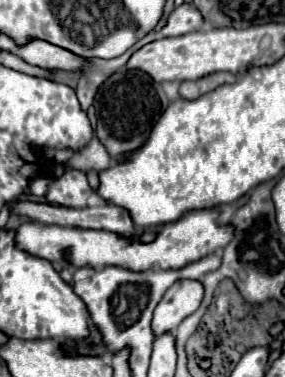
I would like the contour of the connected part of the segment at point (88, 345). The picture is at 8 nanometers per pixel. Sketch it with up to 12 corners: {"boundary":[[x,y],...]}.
{"boundary":[[93,322],[83,340],[61,344],[67,356],[101,356],[109,352]]}

